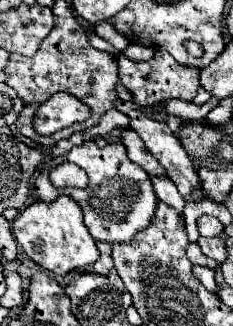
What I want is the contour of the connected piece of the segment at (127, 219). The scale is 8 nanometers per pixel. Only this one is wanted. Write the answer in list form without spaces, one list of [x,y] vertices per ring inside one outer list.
[[[85,142],[83,146],[75,146],[63,158],[67,158],[69,162],[77,164],[79,168],[83,168],[87,172],[89,186],[85,190],[55,188],[49,182],[49,170],[59,164],[59,158],[49,158],[47,162],[43,162],[39,176],[33,184],[35,188],[33,188],[31,196],[37,202],[53,202],[61,194],[71,196],[81,206],[85,226],[89,228],[91,236],[95,240],[105,240],[109,244],[111,242],[129,242],[141,228],[145,228],[149,224],[149,218],[153,218],[153,210],[155,210],[155,202],[157,202],[151,178],[141,166],[129,162],[129,158],[125,154],[125,146],[121,146],[121,142],[109,142],[105,148],[97,148],[95,142]]]

